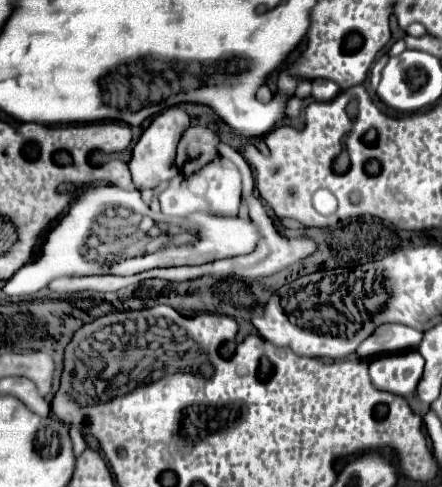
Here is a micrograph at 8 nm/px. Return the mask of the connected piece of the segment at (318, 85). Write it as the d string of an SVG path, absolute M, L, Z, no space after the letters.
M315 79L313 81L313 91L311 91L311 97L315 101L331 101L339 95L341 87L335 83L335 81L327 81L327 79Z

